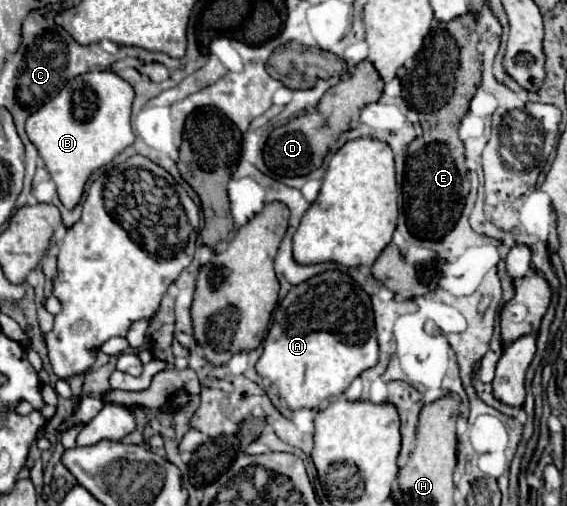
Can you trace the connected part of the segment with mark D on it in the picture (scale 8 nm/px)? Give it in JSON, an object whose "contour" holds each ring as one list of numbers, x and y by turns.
{"contour":[[370,61,358,63,356,71,348,79,338,81,324,93,324,97,320,99,320,103,316,107,316,113,300,115,294,121,276,127,270,133,266,147,264,147,264,161,266,161,268,169,280,177,306,175,306,173,318,169,322,165,330,145,344,131,354,129,358,125,362,107,380,99,382,87,384,87,384,81,382,81,380,73,376,73,376,67]]}

